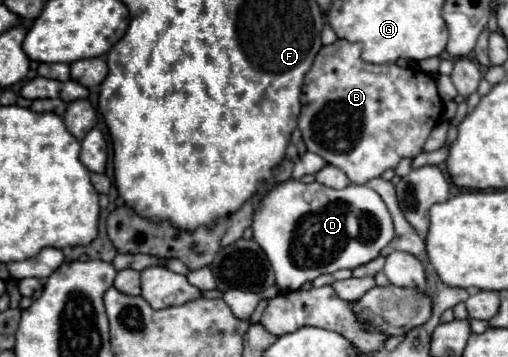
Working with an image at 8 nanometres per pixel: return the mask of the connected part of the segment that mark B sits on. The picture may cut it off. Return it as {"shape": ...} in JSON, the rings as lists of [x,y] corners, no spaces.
{"shape":[[[337,39],[335,43],[321,47],[311,71],[305,75],[301,89],[299,129],[309,151],[343,169],[351,183],[367,183],[369,179],[383,175],[383,171],[395,169],[403,157],[419,155],[431,129],[437,125],[441,111],[443,101],[431,75],[419,69],[399,67],[395,63],[371,65],[361,59],[359,45],[347,39]]]}

